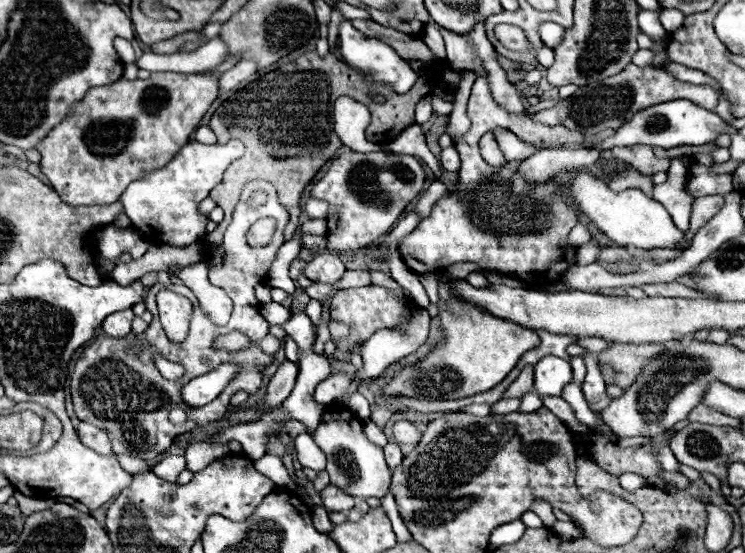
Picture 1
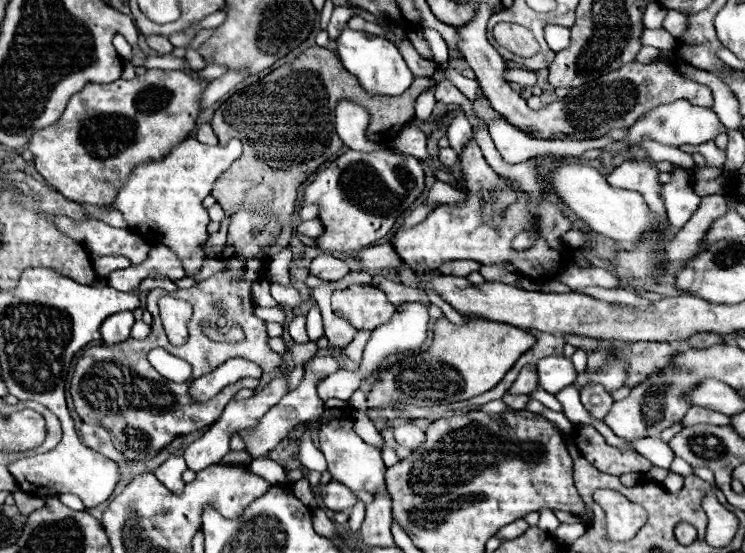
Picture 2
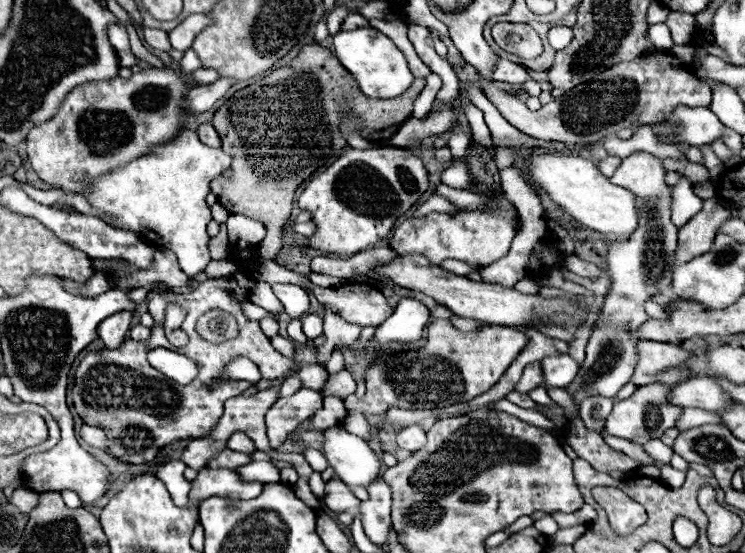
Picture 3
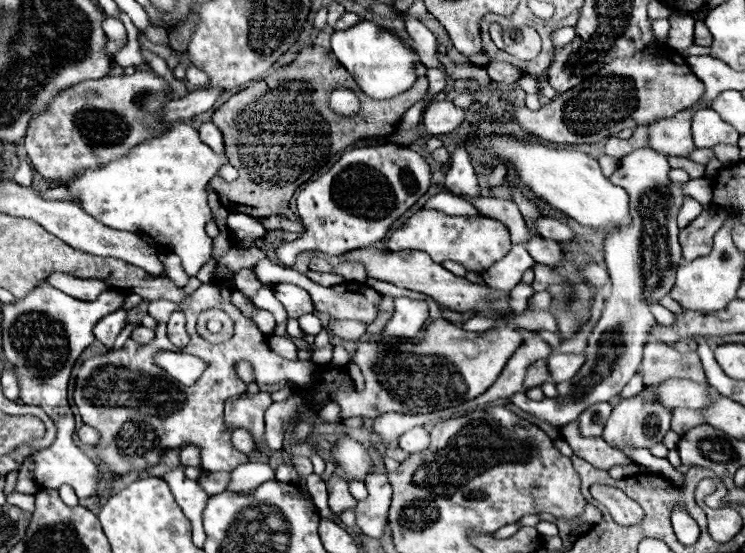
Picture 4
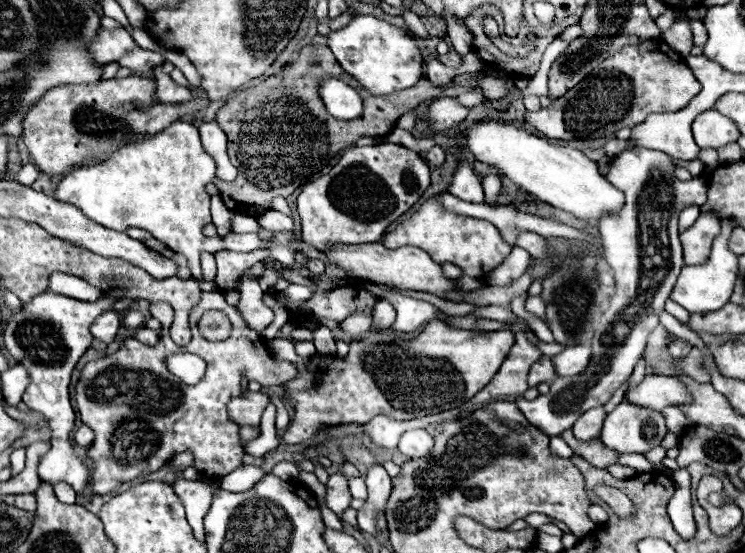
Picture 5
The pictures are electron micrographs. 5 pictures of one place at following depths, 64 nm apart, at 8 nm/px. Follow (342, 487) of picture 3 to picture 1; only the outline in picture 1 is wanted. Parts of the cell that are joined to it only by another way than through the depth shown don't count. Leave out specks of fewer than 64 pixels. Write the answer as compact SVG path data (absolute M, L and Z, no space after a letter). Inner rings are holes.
M326 486L320 492L320 498L328 512L346 512L354 506L354 498L346 496L340 488L334 488L334 486Z

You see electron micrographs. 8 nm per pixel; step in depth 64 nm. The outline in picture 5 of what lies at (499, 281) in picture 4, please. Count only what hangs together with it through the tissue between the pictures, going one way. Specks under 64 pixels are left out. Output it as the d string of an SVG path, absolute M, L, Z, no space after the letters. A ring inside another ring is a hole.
M518 246L512 248L512 252L504 258L502 264L498 264L492 272L486 276L488 286L510 286L514 280L518 280L526 268L530 266L530 254Z

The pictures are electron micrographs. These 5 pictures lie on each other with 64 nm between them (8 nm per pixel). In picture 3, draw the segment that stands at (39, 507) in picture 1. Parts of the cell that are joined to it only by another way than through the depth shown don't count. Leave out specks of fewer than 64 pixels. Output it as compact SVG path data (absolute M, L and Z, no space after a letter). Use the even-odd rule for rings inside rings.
M18 488L18 490L14 490L14 494L12 494L10 502L12 502L14 506L18 506L24 514L30 514L30 512L38 506L38 494L36 494L36 492L32 492L32 490Z

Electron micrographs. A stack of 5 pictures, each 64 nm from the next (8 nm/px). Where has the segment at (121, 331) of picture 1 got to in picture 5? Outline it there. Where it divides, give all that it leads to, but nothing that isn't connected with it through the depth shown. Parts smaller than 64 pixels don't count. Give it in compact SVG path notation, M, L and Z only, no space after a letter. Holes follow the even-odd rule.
M104 312L92 324L92 336L106 344L114 342L118 330L122 326L120 312Z

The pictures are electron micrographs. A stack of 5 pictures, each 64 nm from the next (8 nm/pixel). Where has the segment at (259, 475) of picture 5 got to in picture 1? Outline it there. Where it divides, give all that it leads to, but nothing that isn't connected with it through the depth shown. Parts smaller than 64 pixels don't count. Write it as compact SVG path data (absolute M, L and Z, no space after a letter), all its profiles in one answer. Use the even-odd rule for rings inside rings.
M264 454L260 460L254 462L254 468L256 468L258 472L262 472L264 476L268 476L278 488L288 490L288 492L296 492L296 484L294 484L294 480L290 478L288 470L284 468L280 456Z

